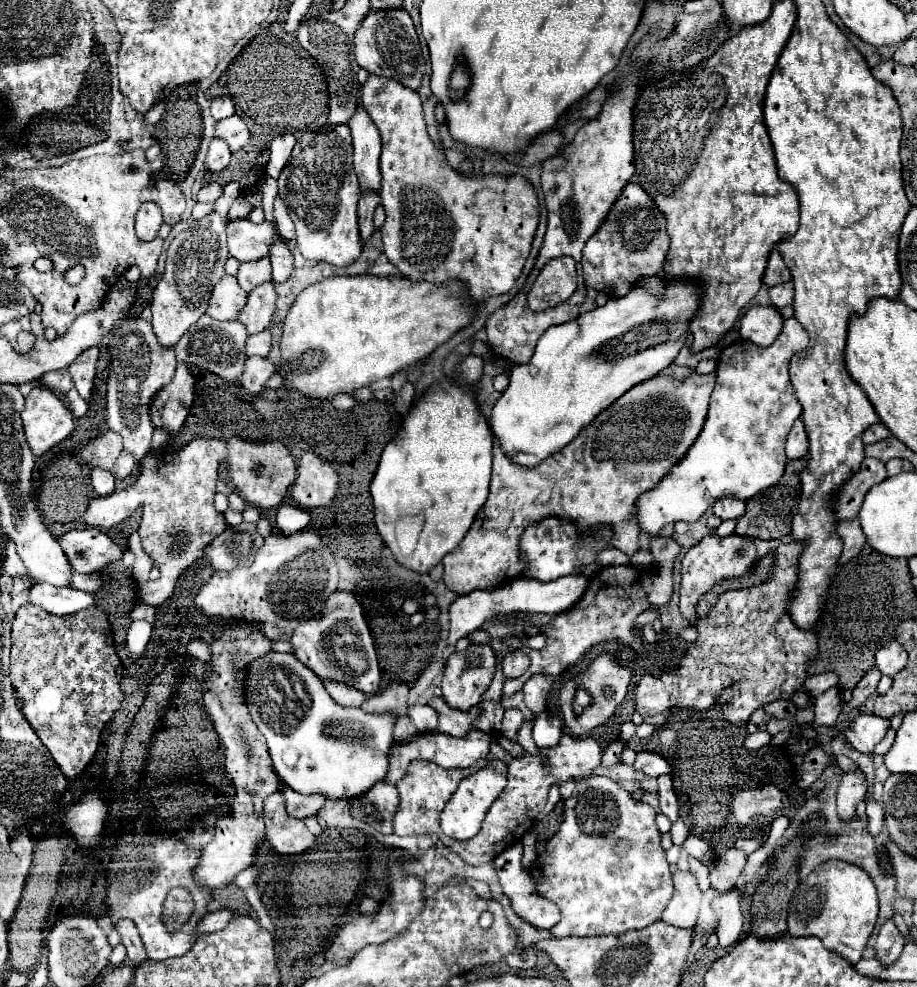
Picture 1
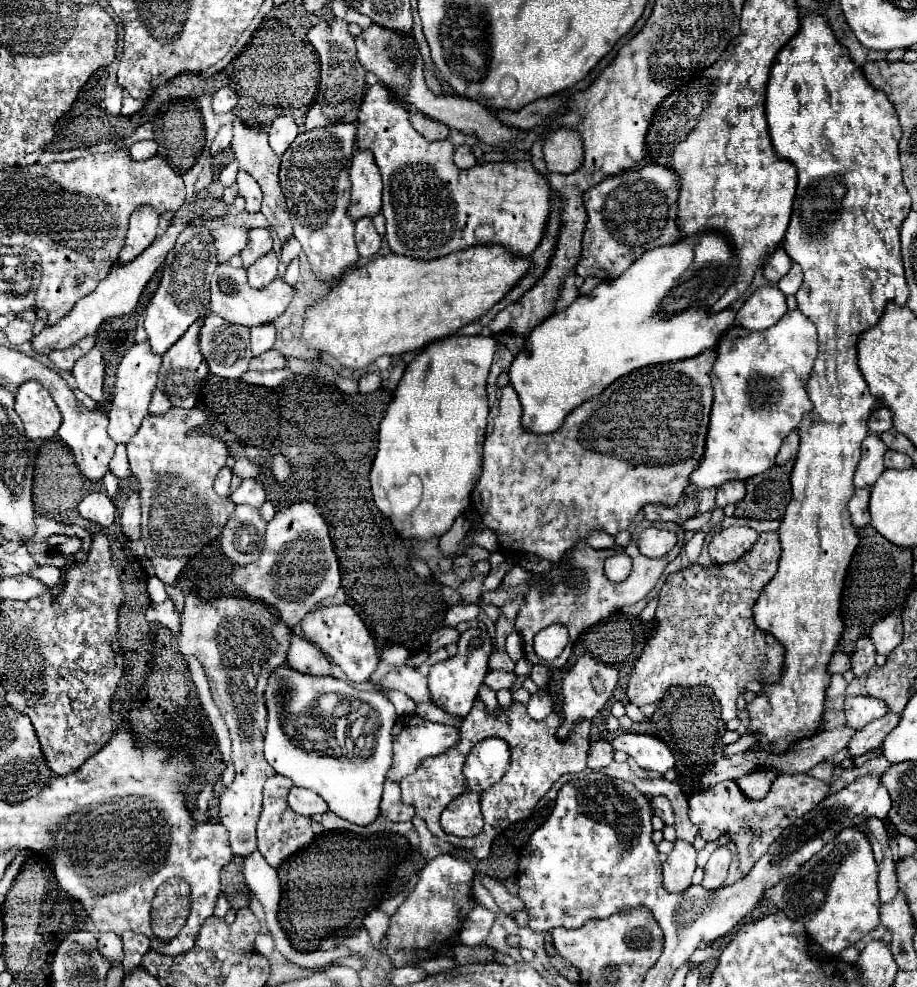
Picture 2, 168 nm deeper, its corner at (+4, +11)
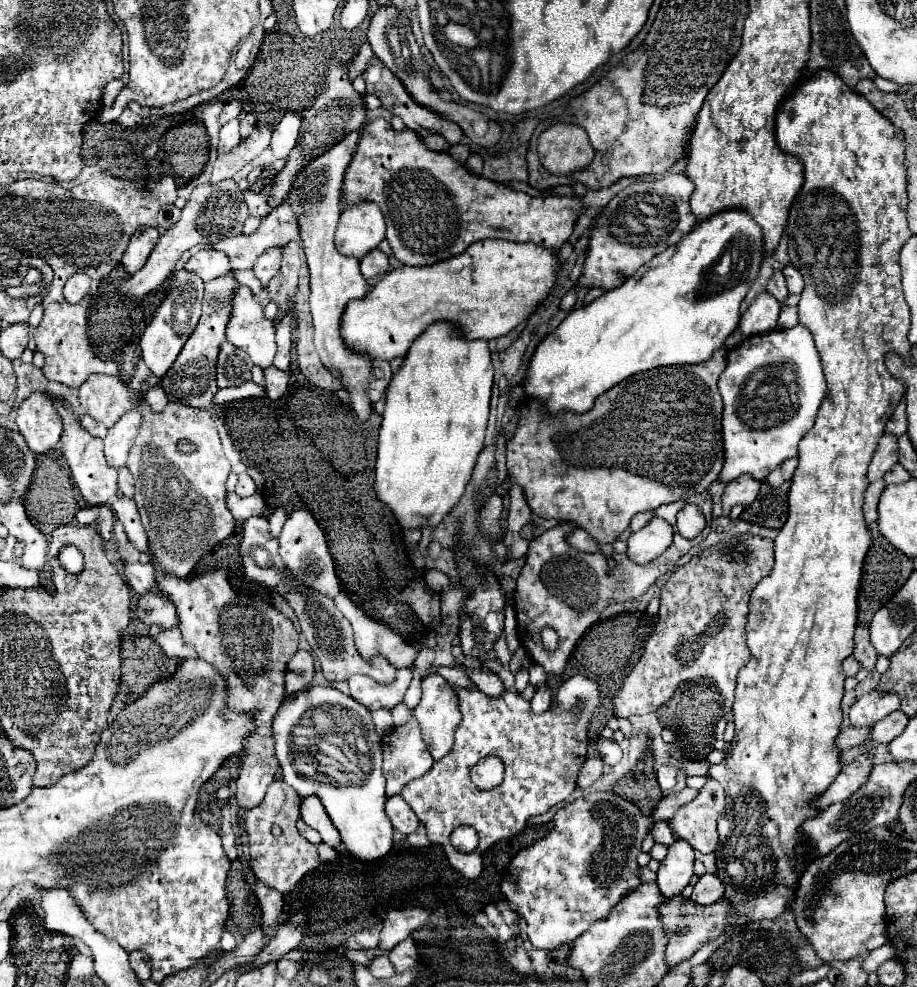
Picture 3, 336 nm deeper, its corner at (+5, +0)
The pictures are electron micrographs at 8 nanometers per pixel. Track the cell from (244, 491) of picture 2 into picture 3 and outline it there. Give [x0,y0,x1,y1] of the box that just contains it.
[228,493,264,519]

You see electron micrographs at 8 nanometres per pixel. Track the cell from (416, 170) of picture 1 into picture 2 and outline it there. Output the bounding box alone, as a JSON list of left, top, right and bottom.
[357,84,551,260]

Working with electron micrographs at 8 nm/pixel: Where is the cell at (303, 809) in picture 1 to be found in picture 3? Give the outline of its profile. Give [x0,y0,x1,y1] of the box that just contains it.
[300,795,340,847]

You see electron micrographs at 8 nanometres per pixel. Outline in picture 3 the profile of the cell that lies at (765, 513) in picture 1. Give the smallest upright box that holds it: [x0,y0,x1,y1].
[740,481,790,529]

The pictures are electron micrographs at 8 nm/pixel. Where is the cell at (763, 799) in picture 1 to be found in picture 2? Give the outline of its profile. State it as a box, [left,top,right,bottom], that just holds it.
[689,774,831,876]

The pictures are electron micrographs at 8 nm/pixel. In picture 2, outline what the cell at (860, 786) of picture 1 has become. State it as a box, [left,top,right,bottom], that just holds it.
[849,712,899,758]

